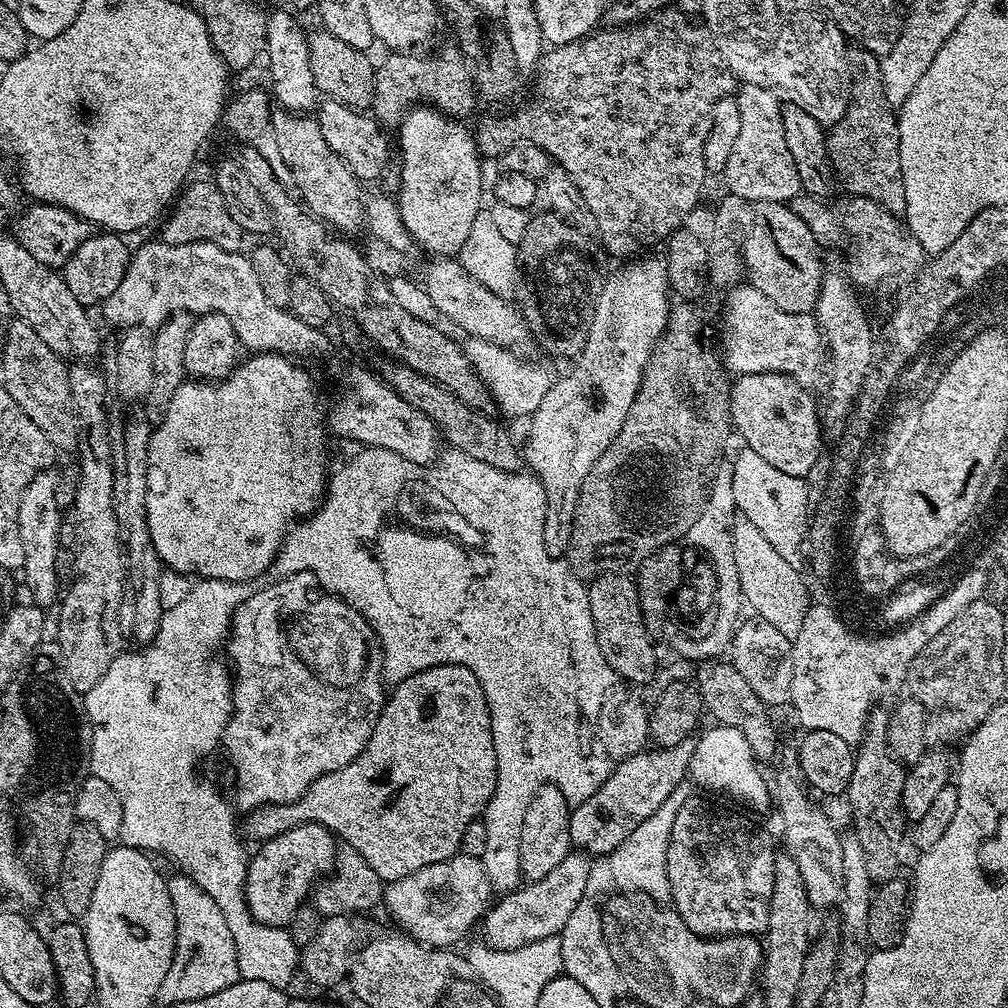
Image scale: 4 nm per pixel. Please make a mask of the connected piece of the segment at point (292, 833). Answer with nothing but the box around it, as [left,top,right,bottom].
[244,824,338,928]

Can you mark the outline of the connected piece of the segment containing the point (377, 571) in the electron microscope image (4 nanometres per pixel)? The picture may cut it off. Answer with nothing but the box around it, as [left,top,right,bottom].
[274,446,614,894]

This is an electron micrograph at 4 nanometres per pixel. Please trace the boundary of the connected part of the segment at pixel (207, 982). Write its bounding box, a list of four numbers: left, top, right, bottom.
[159,874,240,1006]

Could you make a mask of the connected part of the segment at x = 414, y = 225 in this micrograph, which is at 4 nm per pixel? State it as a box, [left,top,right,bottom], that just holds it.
[398,106,482,257]

